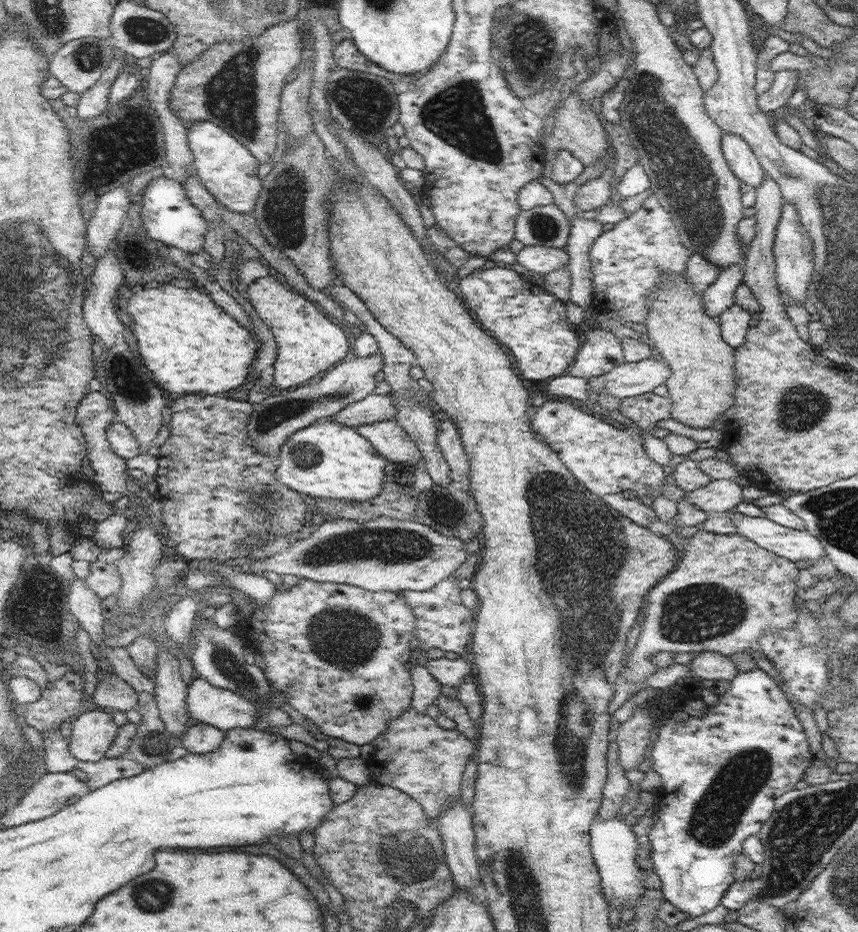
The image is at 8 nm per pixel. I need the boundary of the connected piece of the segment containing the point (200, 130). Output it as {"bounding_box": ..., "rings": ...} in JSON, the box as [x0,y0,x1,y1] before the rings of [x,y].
{"bounding_box":[187,120,263,213],"rings":[[[200,120],[187,125],[187,143],[194,157],[195,174],[218,203],[239,213],[253,212],[263,184],[258,178],[259,162],[252,153],[227,130],[216,124]]]}

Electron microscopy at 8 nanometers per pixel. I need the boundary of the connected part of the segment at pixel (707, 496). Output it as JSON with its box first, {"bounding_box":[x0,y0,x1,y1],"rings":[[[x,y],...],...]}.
{"bounding_box":[685,480,744,513],"rings":[[[714,480],[694,491],[687,491],[685,500],[706,513],[726,512],[744,500],[742,480]]]}

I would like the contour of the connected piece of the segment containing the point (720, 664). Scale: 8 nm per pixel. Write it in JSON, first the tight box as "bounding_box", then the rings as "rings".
{"bounding_box":[687,649,739,681],"rings":[[[710,649],[699,650],[694,659],[687,664],[691,676],[706,679],[724,679],[731,681],[739,674],[730,657]]]}

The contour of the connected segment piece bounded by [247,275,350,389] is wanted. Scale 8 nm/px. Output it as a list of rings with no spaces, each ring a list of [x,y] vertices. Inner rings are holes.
[[[268,275],[248,285],[252,306],[262,322],[268,326],[277,344],[277,357],[273,365],[274,382],[279,388],[290,388],[308,382],[316,374],[322,375],[348,354],[350,344],[337,322],[326,316],[305,296],[289,288],[280,277]]]

